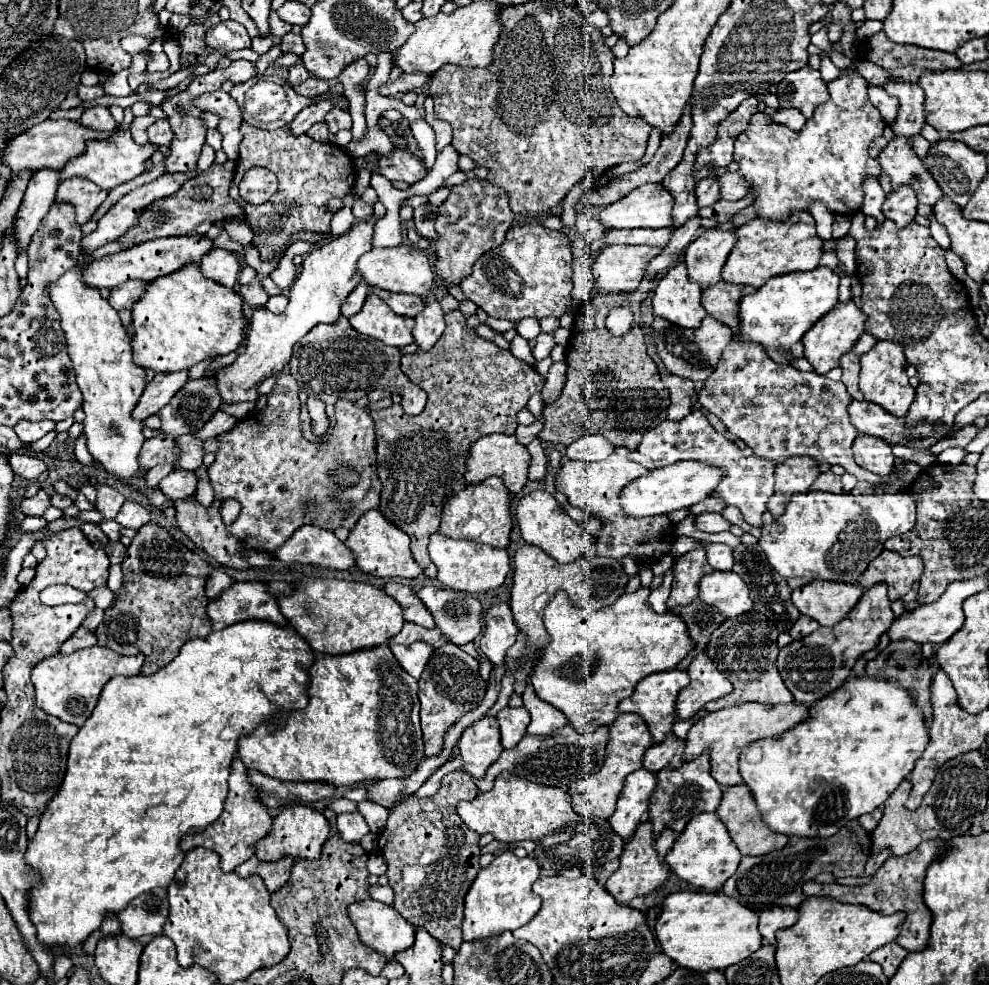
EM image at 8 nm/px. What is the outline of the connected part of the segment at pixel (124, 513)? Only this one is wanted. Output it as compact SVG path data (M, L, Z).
M126 500L122 504L122 508L120 508L118 516L116 516L116 522L120 526L132 528L132 530L142 528L148 520L150 520L150 512L144 506L140 506L138 502L130 502L130 500Z

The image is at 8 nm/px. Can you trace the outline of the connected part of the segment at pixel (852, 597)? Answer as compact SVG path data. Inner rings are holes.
M814 580L794 590L792 602L804 616L814 618L820 626L832 626L846 618L862 594L864 588L858 584Z

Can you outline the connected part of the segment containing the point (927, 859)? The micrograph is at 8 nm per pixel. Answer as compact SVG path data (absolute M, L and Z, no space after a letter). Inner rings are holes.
M928 840L922 842L916 850L912 850L906 856L894 856L884 862L884 866L872 876L868 884L862 886L840 886L840 884L818 884L818 882L806 882L804 894L806 896L820 896L820 898L834 898L838 902L848 904L864 904L866 908L880 912L880 914L892 914L892 912L906 912L906 922L902 924L902 936L896 938L896 942L910 950L920 952L926 948L930 938L930 924L932 914L922 902L922 888L924 888L924 874L930 866L932 858L938 858L944 850L944 840Z

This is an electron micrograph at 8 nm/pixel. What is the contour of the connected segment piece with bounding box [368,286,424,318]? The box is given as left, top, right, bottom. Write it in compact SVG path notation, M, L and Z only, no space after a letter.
M374 286L368 288L372 294L380 296L396 314L400 316L410 316L414 318L420 310L424 310L424 302L420 296L410 296L410 294L394 294L394 292L384 292L384 290L378 290Z

